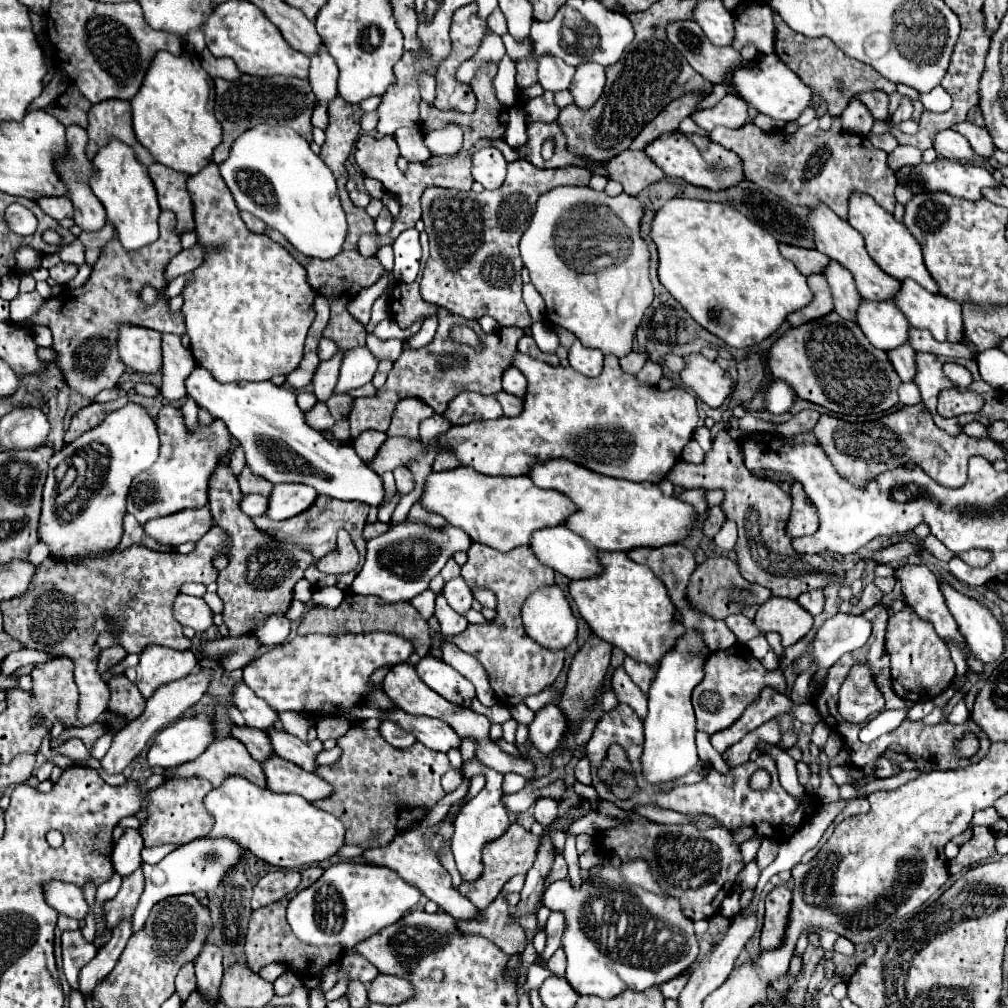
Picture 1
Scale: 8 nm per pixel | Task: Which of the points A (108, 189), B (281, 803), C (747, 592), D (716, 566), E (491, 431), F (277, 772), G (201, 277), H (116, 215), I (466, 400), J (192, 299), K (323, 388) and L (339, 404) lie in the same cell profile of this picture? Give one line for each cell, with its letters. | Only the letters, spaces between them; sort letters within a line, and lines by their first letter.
A H
B
C D
E
F
G J
I
K
L

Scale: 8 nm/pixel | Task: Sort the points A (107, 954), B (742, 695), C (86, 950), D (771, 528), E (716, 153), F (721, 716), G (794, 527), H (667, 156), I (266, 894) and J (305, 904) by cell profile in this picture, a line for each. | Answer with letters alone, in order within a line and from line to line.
A
B F
C
D
E H
G
I
J

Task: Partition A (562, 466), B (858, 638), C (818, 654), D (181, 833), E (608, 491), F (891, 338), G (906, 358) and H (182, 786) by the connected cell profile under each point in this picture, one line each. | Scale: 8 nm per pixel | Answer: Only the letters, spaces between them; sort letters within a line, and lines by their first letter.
A E
B C
D H
F
G

